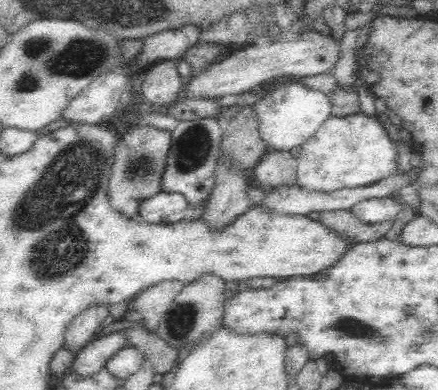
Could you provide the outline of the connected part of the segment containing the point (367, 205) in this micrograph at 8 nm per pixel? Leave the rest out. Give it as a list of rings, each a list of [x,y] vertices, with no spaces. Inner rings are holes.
[[[371,197],[353,204],[350,209],[353,216],[365,224],[393,221],[399,213],[399,205],[391,197]]]

